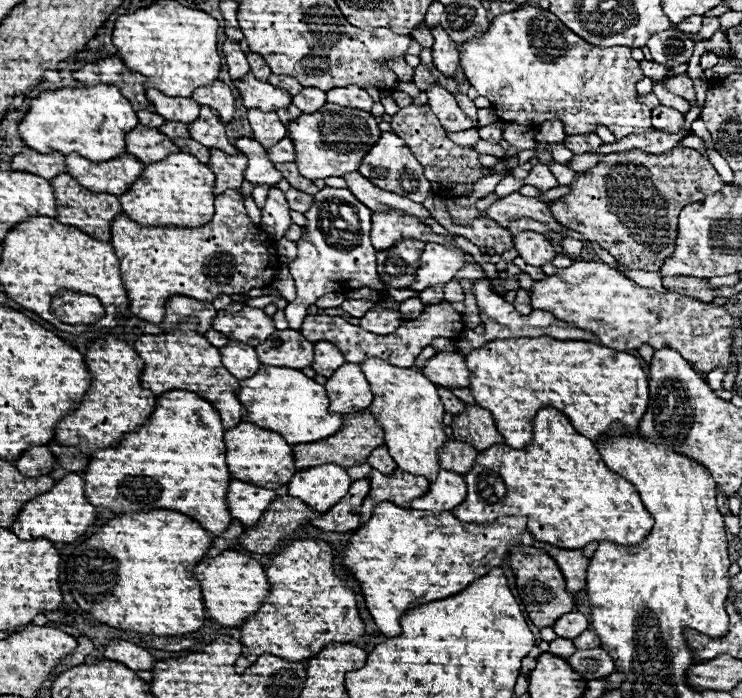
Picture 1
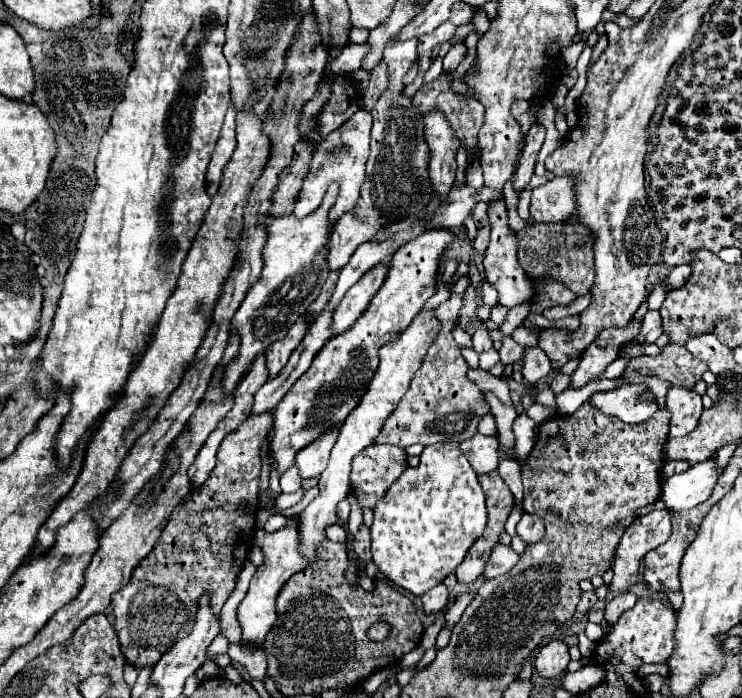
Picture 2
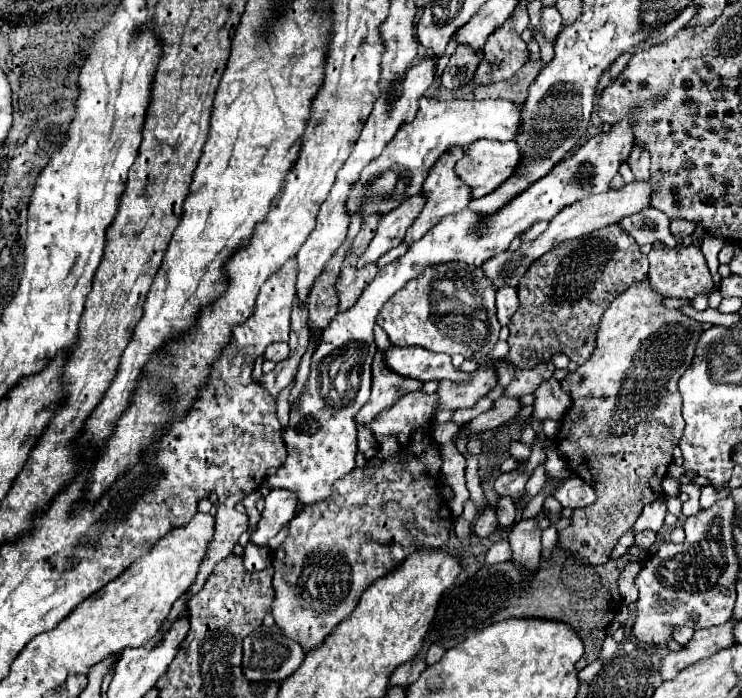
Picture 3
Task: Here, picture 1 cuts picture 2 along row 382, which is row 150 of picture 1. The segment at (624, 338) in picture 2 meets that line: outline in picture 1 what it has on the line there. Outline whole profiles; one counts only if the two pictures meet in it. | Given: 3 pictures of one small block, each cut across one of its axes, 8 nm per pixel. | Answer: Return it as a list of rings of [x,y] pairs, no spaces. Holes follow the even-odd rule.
[[[574,134],[574,136],[566,136],[564,140],[564,146],[574,154],[584,154],[592,148],[600,148],[602,144],[604,142],[596,134]]]

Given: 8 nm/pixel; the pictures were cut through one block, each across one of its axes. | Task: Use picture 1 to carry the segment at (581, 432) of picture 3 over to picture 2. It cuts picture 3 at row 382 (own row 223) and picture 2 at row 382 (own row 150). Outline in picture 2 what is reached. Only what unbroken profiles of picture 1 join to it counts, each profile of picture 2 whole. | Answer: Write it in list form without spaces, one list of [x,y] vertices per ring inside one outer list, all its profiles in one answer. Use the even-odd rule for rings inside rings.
[[[668,344],[662,348],[662,352],[658,356],[638,356],[638,358],[632,358],[622,374],[622,378],[628,382],[628,384],[640,384],[644,382],[648,376],[656,376],[664,382],[670,382],[670,388],[678,386],[678,388],[686,388],[686,390],[694,390],[696,382],[702,380],[702,374],[708,370],[706,362],[700,362],[698,358],[694,358],[684,346],[678,346],[678,344]]]

